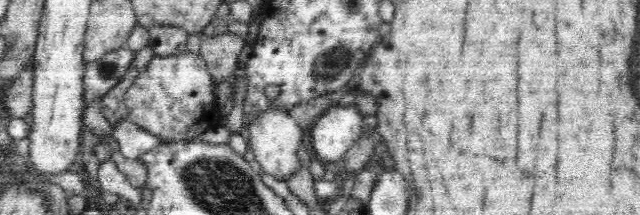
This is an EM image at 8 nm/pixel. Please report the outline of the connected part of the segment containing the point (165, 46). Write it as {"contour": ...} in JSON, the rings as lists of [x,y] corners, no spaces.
{"contour":[[[153,26],[149,30],[148,44],[154,55],[165,56],[186,52],[189,34],[180,26]]]}

